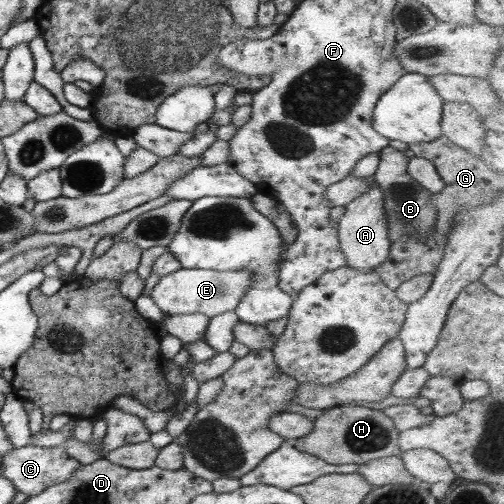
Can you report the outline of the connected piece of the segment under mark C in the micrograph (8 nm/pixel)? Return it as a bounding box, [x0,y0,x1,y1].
[1,444,83,495]

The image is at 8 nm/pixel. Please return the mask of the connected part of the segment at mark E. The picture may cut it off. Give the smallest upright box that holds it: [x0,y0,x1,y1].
[150,267,251,318]

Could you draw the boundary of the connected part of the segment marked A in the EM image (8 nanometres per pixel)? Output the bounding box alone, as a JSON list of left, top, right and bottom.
[337,183,391,271]

